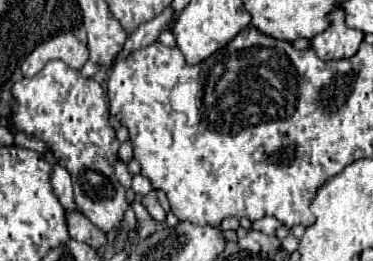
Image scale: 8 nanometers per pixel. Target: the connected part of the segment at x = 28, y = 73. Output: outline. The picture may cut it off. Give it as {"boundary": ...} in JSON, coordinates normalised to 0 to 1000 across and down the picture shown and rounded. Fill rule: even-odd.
{"boundary":[[[164,126],[137,142],[131,157],[99,172],[56,241],[56,280],[62,295],[88,295],[99,287],[115,249],[137,226],[164,226],[196,264],[217,264],[228,234],[239,226],[239,188],[228,165],[212,165],[196,126]]]}

